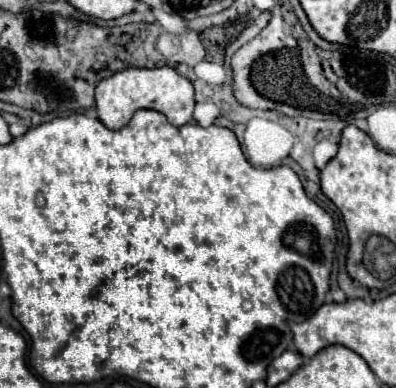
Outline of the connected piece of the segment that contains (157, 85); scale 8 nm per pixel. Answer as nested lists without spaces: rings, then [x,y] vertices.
[[[162,66],[162,68],[126,68],[110,78],[104,78],[96,86],[96,110],[100,122],[110,128],[118,130],[126,126],[132,118],[132,114],[140,108],[152,108],[162,112],[172,126],[184,126],[192,122],[194,112],[194,86],[188,78],[180,76],[174,68]]]

